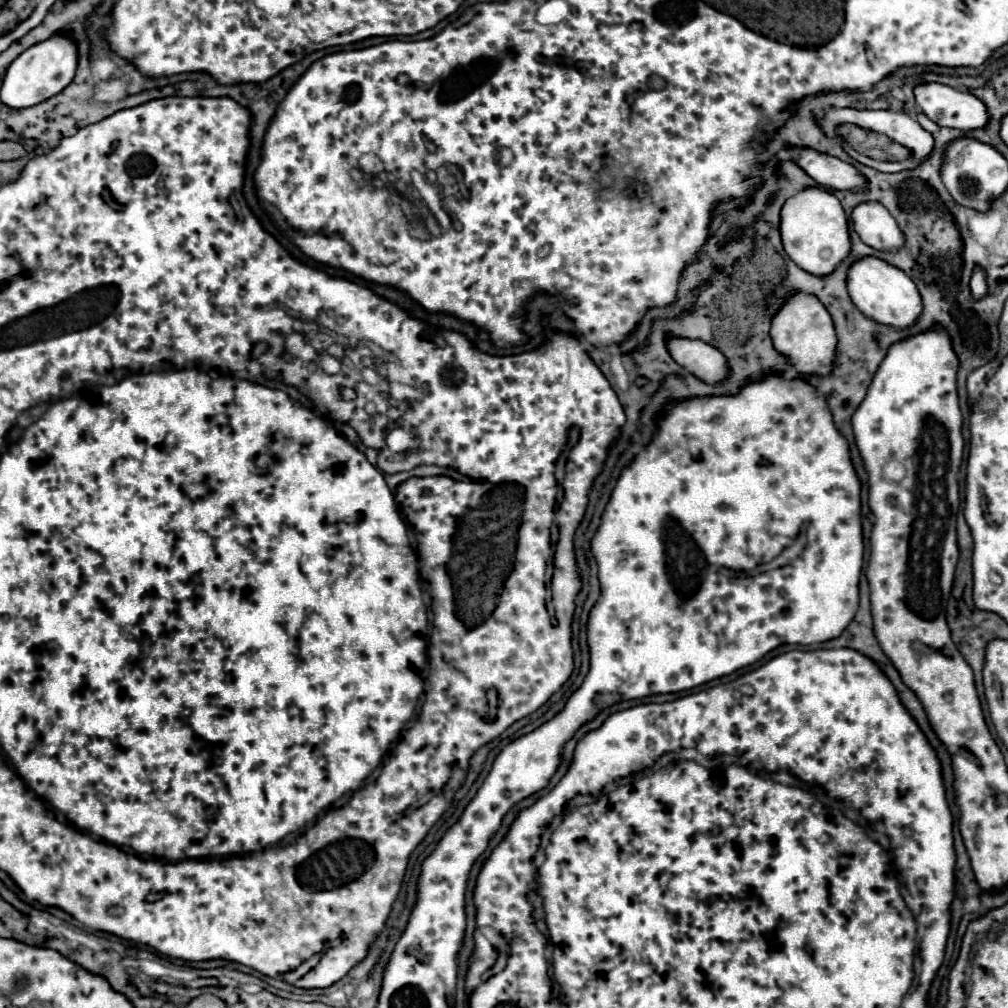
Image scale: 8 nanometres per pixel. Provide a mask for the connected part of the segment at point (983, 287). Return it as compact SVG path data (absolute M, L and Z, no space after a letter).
M975 266L973 268L973 274L971 274L971 280L969 280L969 288L971 288L971 296L975 300L981 300L989 294L989 284L987 284L987 274L981 266Z

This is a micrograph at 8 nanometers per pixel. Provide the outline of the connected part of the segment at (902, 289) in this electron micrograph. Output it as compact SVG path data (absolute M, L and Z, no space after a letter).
M863 256L855 260L847 270L847 292L853 300L853 304L869 318L881 324L891 324L897 328L911 326L917 316L921 314L921 296L917 292L917 286L913 280L897 266L891 266L889 262L875 258L875 256Z

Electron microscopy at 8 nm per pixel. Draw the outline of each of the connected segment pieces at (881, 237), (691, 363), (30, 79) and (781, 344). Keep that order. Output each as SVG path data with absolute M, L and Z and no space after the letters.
M859 202L851 212L853 230L875 250L897 250L903 246L903 234L891 214L879 202Z
M667 336L665 342L671 358L703 382L713 384L727 376L725 356L707 342L679 336Z
M57 32L53 36L49 36L47 40L27 48L23 54L19 54L3 80L3 88L1 88L1 100L9 106L9 108L27 108L27 106L35 106L55 94L59 94L65 86L71 84L75 70L77 70L77 62L79 62L79 52L77 52L77 44L69 38L67 32Z
M795 292L785 298L783 306L771 318L769 330L775 348L789 358L789 362L799 372L817 372L827 374L833 364L837 336L833 330L833 322L821 300L811 292Z

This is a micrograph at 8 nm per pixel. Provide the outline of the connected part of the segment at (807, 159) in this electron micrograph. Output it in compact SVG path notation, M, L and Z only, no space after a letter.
M797 148L797 152L791 158L797 166L801 166L817 184L825 188L837 188L837 190L853 190L863 186L863 178L853 170L851 164L811 150L811 148Z

